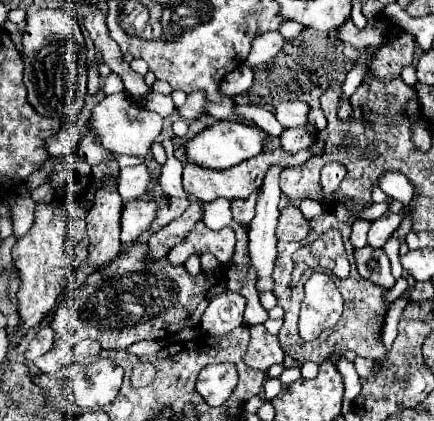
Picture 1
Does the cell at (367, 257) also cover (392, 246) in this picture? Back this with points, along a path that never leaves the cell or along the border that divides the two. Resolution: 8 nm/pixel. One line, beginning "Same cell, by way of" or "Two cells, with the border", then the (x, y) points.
Two cells, with the border (383, 248), (383, 251), (385, 251), (385, 253), (389, 256), (392, 265), (392, 274), (395, 276), (396, 280)

